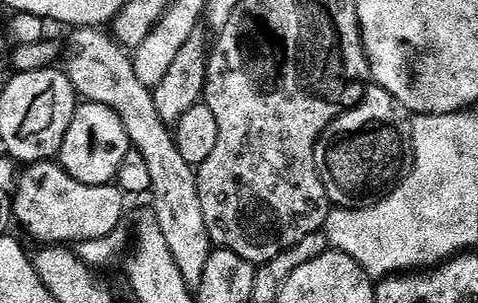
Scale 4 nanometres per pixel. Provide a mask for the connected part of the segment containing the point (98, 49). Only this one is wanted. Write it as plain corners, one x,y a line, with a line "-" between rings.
80,27
72,30
72,59
65,66
65,74
75,87
80,100
105,105
121,117
125,133
131,138
131,146
149,165
149,177
155,195
153,218
169,245
169,253
180,265
186,259
205,261
213,250
209,229
205,229
205,213
201,213
199,180
196,168
190,167
181,157
175,144
175,136
157,113
152,88
141,85
135,72
132,56
102,30

